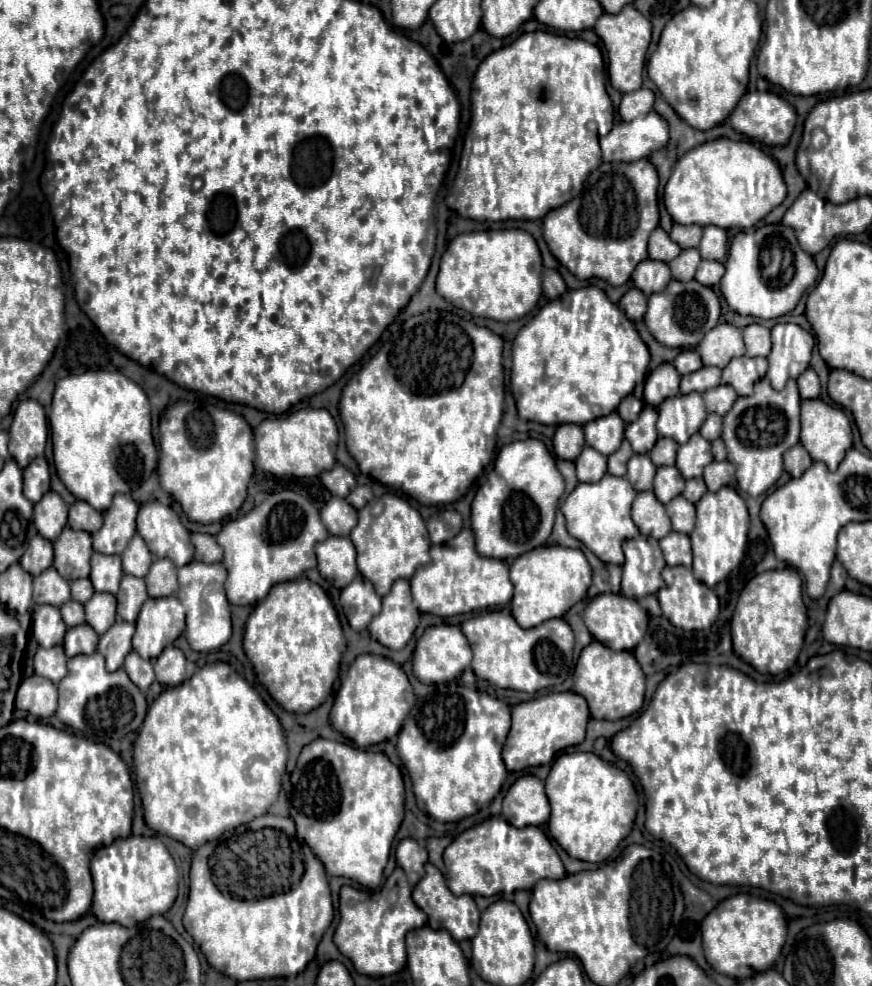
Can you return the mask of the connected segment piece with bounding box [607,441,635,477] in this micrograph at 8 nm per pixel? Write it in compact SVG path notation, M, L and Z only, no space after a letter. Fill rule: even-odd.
M623 441L621 447L619 447L613 455L609 455L609 467L607 467L607 471L609 471L611 475L623 477L625 471L627 471L627 461L629 461L633 455L635 455L635 451L629 447L629 441Z

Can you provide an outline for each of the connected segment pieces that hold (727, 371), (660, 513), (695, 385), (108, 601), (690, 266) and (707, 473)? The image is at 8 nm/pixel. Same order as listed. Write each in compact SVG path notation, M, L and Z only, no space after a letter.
M741 357L733 359L729 367L723 369L723 383L735 387L737 395L751 395L753 385L765 377L767 359L765 357Z
M653 491L637 493L631 515L633 515L633 521L637 523L637 529L647 537L661 539L671 531L671 523L665 513L665 507L663 503L657 501Z
M701 367L701 371L689 373L681 377L681 393L693 393L693 391L707 391L711 387L717 387L721 383L721 369L719 367Z
M95 593L89 603L85 603L85 621L103 635L115 623L115 597L109 593Z
M697 249L681 251L681 255L677 255L677 259L673 259L673 263L669 263L673 279L677 279L677 281L693 279L699 261L701 261L701 255L697 255Z
M713 461L703 471L703 479L709 491L719 491L721 487L729 485L733 481L733 475L735 475L735 467L729 461Z

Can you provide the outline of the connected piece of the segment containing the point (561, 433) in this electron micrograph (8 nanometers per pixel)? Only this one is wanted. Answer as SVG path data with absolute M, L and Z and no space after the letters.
M559 425L553 437L553 449L559 459L575 461L577 455L583 451L585 435L581 435L579 425Z

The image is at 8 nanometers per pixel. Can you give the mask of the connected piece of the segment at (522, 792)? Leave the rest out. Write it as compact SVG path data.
M523 775L517 779L503 797L503 819L513 827L543 825L549 819L549 801L543 789L543 781L535 775Z

